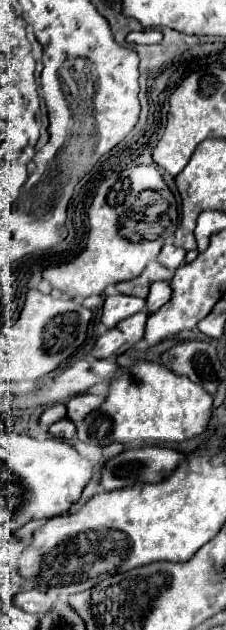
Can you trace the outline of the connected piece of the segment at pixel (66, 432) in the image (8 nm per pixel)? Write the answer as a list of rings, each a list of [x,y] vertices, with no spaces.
[[[67,417],[65,419],[61,419],[61,421],[57,421],[57,423],[53,423],[51,427],[49,427],[49,431],[51,431],[51,435],[55,435],[55,437],[61,437],[61,439],[73,439],[75,437],[75,423],[71,423],[71,421],[67,421]]]

